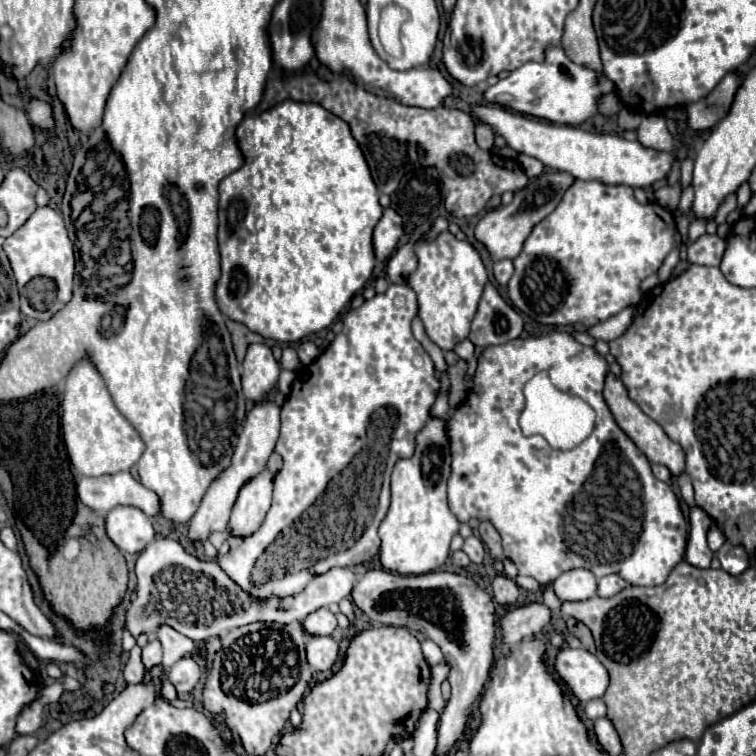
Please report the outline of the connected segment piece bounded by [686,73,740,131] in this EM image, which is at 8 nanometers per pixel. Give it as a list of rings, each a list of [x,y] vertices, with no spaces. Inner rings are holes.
[[[728,73],[702,101],[696,101],[694,105],[688,105],[688,125],[696,131],[708,131],[714,129],[714,125],[726,117],[730,111],[734,93],[740,85],[738,73]]]

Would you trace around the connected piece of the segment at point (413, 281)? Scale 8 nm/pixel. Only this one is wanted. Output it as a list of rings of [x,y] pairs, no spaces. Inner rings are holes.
[[[450,231],[440,233],[432,243],[414,243],[414,251],[418,257],[418,269],[408,277],[408,285],[418,295],[418,315],[424,323],[426,335],[442,351],[450,351],[470,333],[470,323],[488,281],[484,263],[480,253],[468,241],[458,241]]]

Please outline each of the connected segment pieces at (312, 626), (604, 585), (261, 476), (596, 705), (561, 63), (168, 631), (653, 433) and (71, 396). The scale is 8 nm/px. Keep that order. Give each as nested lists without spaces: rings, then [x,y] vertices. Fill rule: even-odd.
[[[322,607],[310,613],[302,625],[310,635],[330,635],[336,629],[336,617],[326,607]]]
[[[606,575],[598,581],[598,595],[600,597],[612,597],[612,595],[620,593],[624,587],[626,587],[626,581],[622,581],[622,577]]]
[[[264,469],[244,483],[230,515],[234,535],[248,537],[258,525],[262,525],[262,517],[266,517],[272,501],[272,479],[274,475]]]
[[[592,699],[592,701],[584,703],[584,715],[586,715],[590,721],[594,721],[594,719],[598,719],[598,717],[604,717],[604,715],[606,715],[606,705],[604,705],[604,701],[602,701],[602,699]]]
[[[550,47],[546,51],[546,61],[524,63],[514,69],[508,77],[500,79],[496,85],[488,85],[484,91],[486,103],[496,103],[500,107],[512,109],[516,113],[540,117],[560,125],[580,125],[588,117],[598,113],[598,97],[602,93],[612,93],[614,83],[606,77],[596,77],[592,69],[572,63],[562,47]]]
[[[160,627],[156,637],[158,637],[158,641],[162,643],[162,649],[164,649],[164,659],[162,659],[164,671],[168,671],[178,659],[182,659],[188,651],[194,651],[194,647],[196,647],[192,639],[188,639],[186,635],[178,633],[172,627]]]
[[[608,373],[608,375],[606,375],[602,395],[604,395],[604,401],[606,401],[608,409],[612,411],[616,423],[620,425],[620,429],[636,443],[636,447],[638,447],[652,463],[666,465],[666,467],[672,471],[674,477],[686,469],[686,461],[684,461],[682,447],[680,447],[678,443],[670,441],[670,437],[666,437],[664,429],[662,429],[654,419],[650,419],[634,401],[630,401],[630,397],[628,397],[628,393],[626,393],[626,387],[622,385],[622,381],[620,381],[614,373]]]
[[[80,361],[66,379],[66,391],[59,398],[62,410],[61,430],[74,477],[100,477],[102,473],[130,471],[144,453],[144,443],[138,431],[116,409],[104,379],[94,365]]]

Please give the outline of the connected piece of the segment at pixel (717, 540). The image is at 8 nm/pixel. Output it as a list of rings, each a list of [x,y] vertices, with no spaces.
[[[710,525],[706,539],[708,539],[708,547],[710,547],[712,551],[718,551],[718,549],[722,547],[722,543],[726,541],[726,539],[722,537],[722,531],[720,531],[718,527],[714,527],[714,525]]]

